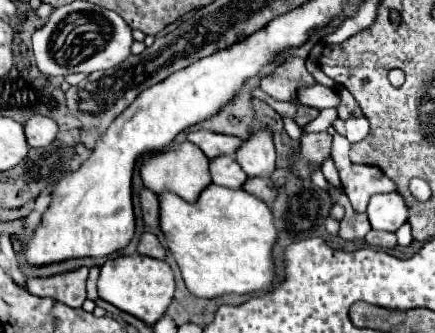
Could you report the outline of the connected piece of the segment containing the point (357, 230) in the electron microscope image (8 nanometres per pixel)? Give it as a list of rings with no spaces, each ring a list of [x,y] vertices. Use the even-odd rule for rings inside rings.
[[[331,189],[331,193],[333,193],[333,197],[337,197],[337,203],[341,203],[341,205],[345,207],[345,217],[341,219],[339,235],[341,235],[343,239],[347,239],[347,241],[363,239],[363,237],[369,233],[369,229],[371,229],[369,219],[367,219],[367,213],[357,213],[357,211],[353,211],[349,199],[347,199],[343,193],[339,193],[339,191],[335,191],[335,189]]]

